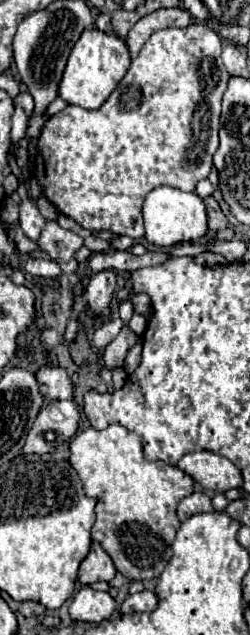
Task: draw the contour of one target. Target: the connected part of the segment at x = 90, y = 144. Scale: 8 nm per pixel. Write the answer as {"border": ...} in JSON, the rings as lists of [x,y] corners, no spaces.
{"border":[[[193,22],[187,28],[165,28],[155,32],[147,44],[141,48],[139,56],[131,62],[127,74],[123,76],[123,80],[119,82],[119,86],[111,92],[111,96],[105,100],[105,104],[97,110],[85,110],[79,106],[67,106],[61,112],[57,112],[55,116],[51,116],[47,120],[47,124],[41,130],[41,136],[37,140],[37,156],[35,156],[35,178],[39,182],[39,186],[43,188],[43,194],[47,196],[47,200],[65,216],[73,218],[77,224],[81,224],[87,230],[111,230],[115,234],[125,234],[131,236],[133,240],[141,238],[145,234],[143,230],[143,214],[141,214],[141,206],[145,196],[157,188],[157,186],[171,186],[177,190],[185,190],[191,192],[195,190],[195,184],[203,178],[209,176],[211,168],[213,168],[213,154],[219,146],[219,114],[221,114],[221,96],[227,88],[229,82],[229,72],[223,66],[221,60],[221,38],[217,32],[213,32],[205,22]]]}

